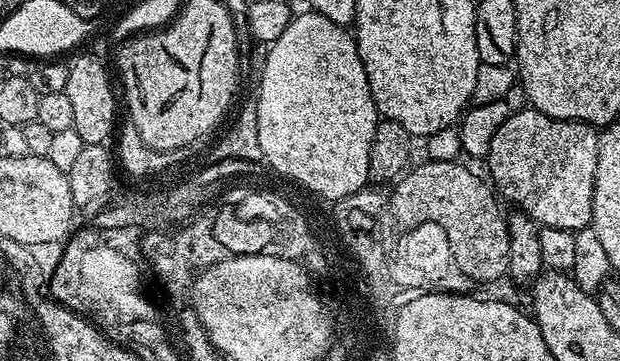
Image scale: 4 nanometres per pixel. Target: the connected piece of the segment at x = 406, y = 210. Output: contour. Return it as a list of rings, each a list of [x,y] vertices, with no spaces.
[[[449,160],[445,165],[426,166],[425,169],[418,170],[413,177],[406,178],[405,185],[398,190],[397,197],[394,198],[394,207],[398,207],[398,214],[401,214],[401,218],[408,223],[426,218],[443,221],[447,225],[446,232],[450,237],[450,244],[454,247],[457,258],[460,259],[460,268],[474,275],[475,278],[487,278],[491,284],[494,284],[498,282],[498,278],[505,279],[508,274],[507,215],[502,214],[501,208],[498,207],[499,199],[491,183],[483,175],[482,178],[455,160]]]

